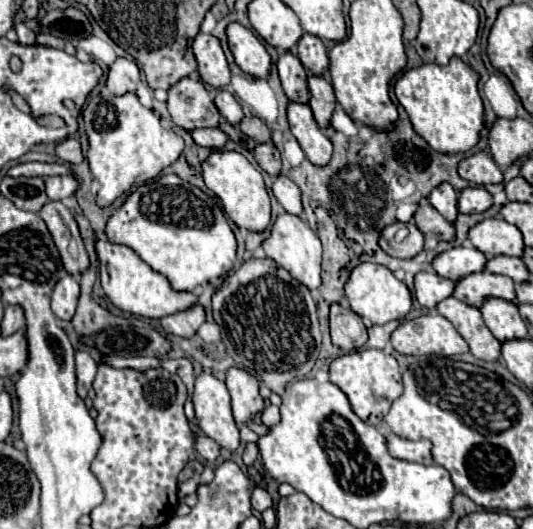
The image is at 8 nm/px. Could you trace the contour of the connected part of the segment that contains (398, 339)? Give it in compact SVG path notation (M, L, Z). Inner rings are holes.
M438 313L402 321L392 333L392 347L402 355L452 357L468 351L462 335L446 317Z

